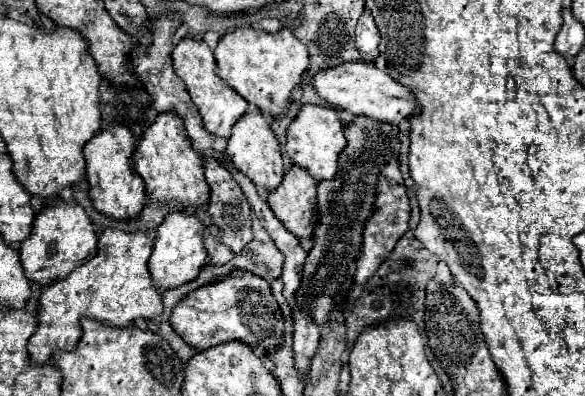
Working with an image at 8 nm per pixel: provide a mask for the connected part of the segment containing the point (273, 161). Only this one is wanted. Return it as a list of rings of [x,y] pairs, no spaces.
[[[260,110],[246,112],[234,126],[232,136],[226,146],[228,158],[234,162],[234,166],[244,172],[258,188],[258,192],[266,192],[268,188],[274,188],[282,182],[284,176],[284,164],[282,164],[282,152],[276,134],[272,132],[270,122],[264,118]]]

